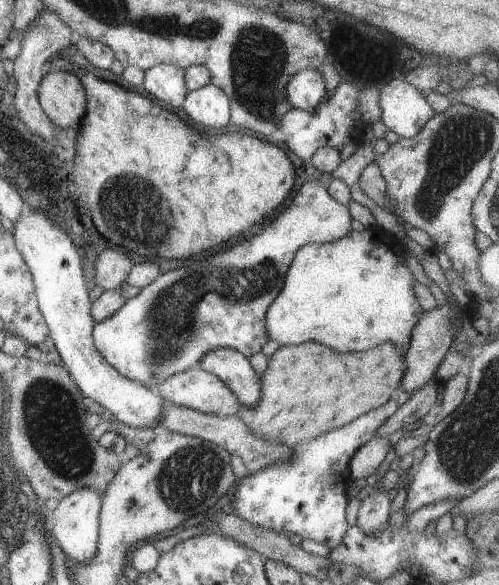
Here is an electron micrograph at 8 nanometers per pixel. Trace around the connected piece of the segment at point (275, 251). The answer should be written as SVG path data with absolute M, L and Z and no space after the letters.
M320 180L306 181L300 185L290 205L258 235L186 267L168 269L145 285L135 297L127 299L118 311L96 322L91 331L94 347L119 374L149 390L155 390L168 376L196 365L204 353L214 348L230 348L248 359L260 352L269 340L265 330L266 310L284 283L294 252L304 244L323 244L341 238L351 230L351 221L349 209L334 201Z

